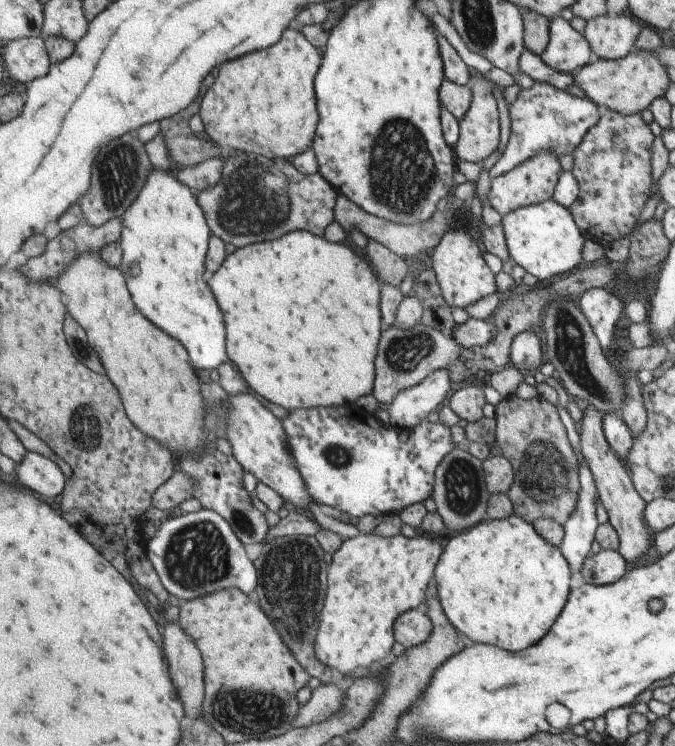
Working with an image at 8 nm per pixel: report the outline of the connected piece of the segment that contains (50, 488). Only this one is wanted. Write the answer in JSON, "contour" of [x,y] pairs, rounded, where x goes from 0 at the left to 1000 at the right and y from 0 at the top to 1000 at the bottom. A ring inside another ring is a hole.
{"contour":[[[46,605],[24,622],[24,638],[31,649],[74,673],[79,668],[90,668],[101,646],[90,625],[81,617]]]}

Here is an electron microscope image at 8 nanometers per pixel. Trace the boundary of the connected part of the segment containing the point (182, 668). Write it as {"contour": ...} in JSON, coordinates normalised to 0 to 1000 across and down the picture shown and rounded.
{"contour":[[[259,832],[244,838],[244,874],[253,885],[256,895],[256,912],[262,912],[262,925],[268,928],[268,936],[274,938],[274,952],[280,954],[281,964],[302,962],[301,944],[304,937],[304,912],[301,912],[301,879],[290,859],[271,843],[268,836]]]}

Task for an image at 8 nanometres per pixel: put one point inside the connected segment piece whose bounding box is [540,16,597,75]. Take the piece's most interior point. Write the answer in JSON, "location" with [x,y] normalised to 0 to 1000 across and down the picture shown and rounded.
{"location":[843,68]}

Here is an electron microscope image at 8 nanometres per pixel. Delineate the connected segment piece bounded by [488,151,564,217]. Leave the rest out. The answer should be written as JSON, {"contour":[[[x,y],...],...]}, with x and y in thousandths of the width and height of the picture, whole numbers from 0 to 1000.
{"contour":[[[803,202],[761,228],[729,243],[723,268],[729,279],[744,291],[779,275],[796,275],[821,267],[821,259],[834,232],[828,210],[819,202]]]}

